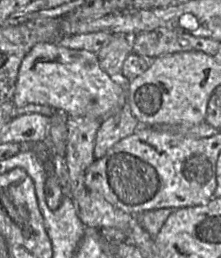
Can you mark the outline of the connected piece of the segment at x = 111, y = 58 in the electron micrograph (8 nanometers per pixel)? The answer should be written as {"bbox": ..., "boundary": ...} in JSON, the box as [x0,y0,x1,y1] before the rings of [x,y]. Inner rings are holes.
{"bbox":[96,34,132,79],"boundary":[[[113,34],[111,41],[96,53],[99,65],[113,79],[121,75],[125,59],[132,53],[132,36]]]}

